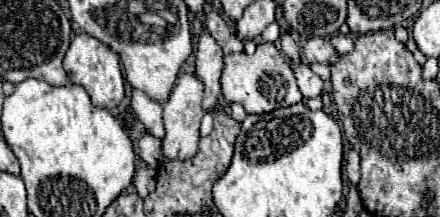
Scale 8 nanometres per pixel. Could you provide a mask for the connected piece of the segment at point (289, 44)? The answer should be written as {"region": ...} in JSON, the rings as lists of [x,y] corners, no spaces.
{"region":[[[282,33],[282,35],[280,35],[280,49],[282,49],[282,53],[284,53],[290,61],[300,61],[300,47],[298,47],[296,41],[290,37],[290,33]]]}

